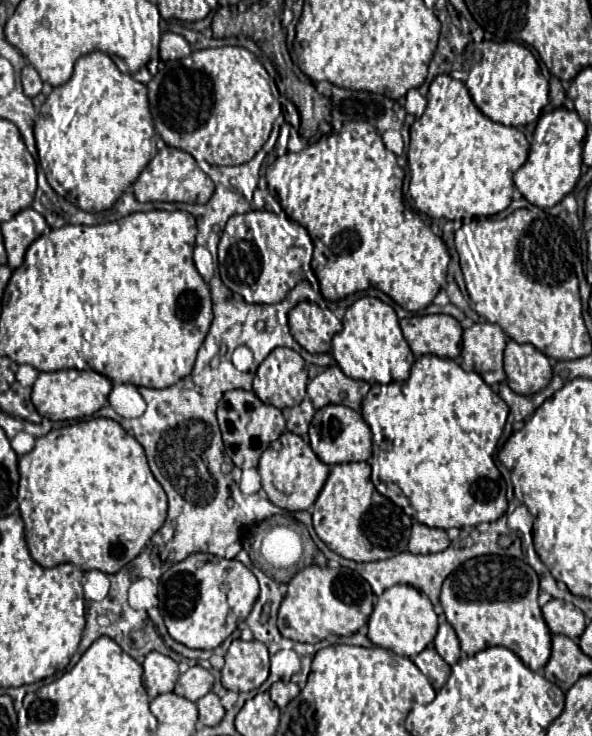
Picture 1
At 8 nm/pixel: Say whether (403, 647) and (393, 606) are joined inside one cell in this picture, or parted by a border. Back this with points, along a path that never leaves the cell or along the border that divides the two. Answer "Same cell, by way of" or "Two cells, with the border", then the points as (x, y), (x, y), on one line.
Same cell, by way of (405, 642), (396, 627)

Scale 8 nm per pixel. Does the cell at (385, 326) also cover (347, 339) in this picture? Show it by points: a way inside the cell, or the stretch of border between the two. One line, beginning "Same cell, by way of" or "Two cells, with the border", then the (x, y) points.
Same cell, by way of (371, 334), (366, 345)

